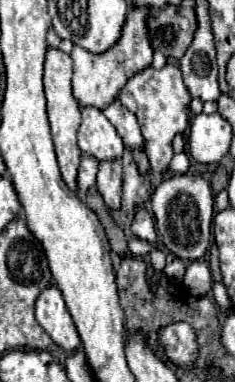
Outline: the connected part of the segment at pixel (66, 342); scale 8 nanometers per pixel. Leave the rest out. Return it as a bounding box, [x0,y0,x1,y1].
[36,283,80,351]

